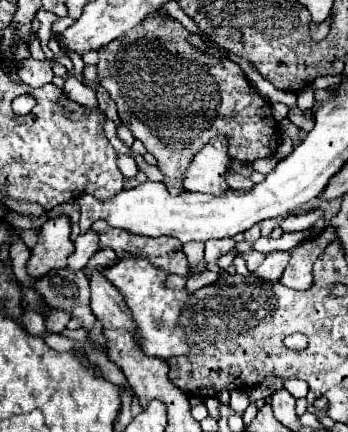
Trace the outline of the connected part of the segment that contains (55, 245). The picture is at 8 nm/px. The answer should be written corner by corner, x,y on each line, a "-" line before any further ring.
57,216
57,218
51,218
47,220
41,228
39,228
39,240
37,240
37,246
31,250
31,258
27,262
27,272
33,276
33,278
39,278
43,274
47,274
51,268
65,268
67,266
67,258
69,254
73,252
73,242
69,238
71,234
71,222
67,216

